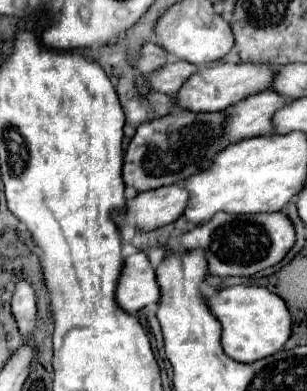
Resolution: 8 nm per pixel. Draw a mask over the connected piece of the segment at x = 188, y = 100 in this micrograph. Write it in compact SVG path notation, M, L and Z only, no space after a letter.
M215 64L201 68L195 72L183 88L175 94L173 102L181 110L191 112L219 112L229 108L233 102L239 102L241 98L253 96L257 92L263 92L271 86L275 70L271 66L257 66L257 64Z

